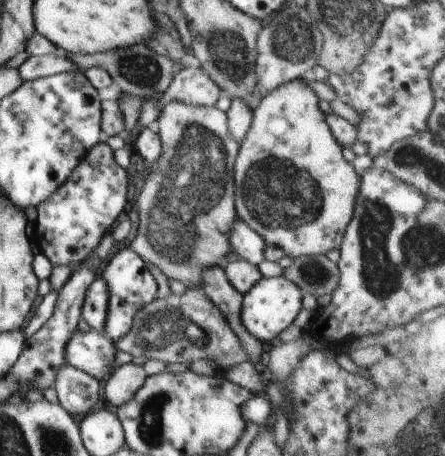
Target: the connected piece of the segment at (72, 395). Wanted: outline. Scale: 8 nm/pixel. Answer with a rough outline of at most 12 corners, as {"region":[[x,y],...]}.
{"region":[[77,368],[54,383],[80,420],[98,406],[99,380]]}

